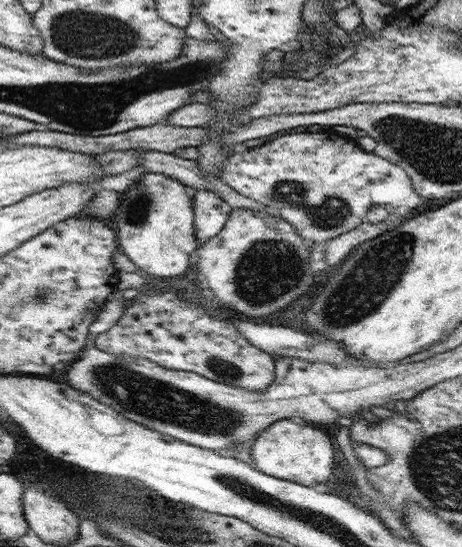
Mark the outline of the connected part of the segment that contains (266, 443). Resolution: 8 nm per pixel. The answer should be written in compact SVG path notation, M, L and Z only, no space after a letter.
M294 419L277 420L252 442L251 456L256 468L275 478L314 487L329 480L333 472L333 444L323 431Z

